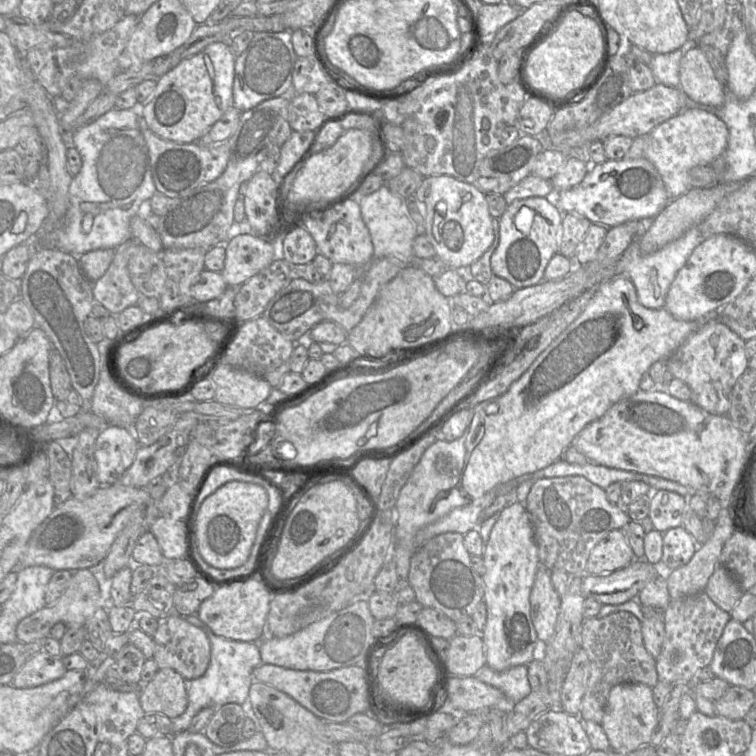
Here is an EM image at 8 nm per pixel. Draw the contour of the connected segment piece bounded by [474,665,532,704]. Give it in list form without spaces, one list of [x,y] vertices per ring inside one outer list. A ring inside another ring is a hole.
[[[485,665],[474,676],[479,681],[499,689],[513,704],[518,703],[532,692],[528,681],[527,665],[514,666],[501,672]]]

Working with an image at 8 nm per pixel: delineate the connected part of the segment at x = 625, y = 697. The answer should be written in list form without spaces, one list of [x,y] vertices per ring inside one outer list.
[[[622,683],[610,690],[601,726],[608,737],[611,749],[629,753],[649,745],[659,718],[660,709],[653,700],[651,687],[642,683]]]

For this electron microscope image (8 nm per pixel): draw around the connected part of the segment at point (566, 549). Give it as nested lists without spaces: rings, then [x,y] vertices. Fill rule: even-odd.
[[[581,476],[542,478],[536,480],[524,503],[530,515],[535,533],[535,542],[542,568],[548,571],[564,570],[571,576],[589,575],[586,564],[592,549],[610,531],[621,530],[630,518],[620,503],[612,504],[606,491]]]

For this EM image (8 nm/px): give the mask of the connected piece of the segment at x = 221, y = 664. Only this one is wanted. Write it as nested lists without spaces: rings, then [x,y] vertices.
[[[196,614],[183,616],[190,624],[202,629],[209,638],[211,646],[210,663],[205,673],[196,679],[185,680],[188,696],[186,710],[180,716],[171,719],[172,734],[189,728],[193,717],[203,708],[217,709],[228,703],[242,705],[248,698],[253,682],[253,670],[262,664],[258,642],[243,642],[230,640],[216,635]]]

